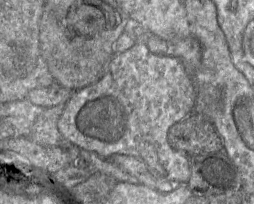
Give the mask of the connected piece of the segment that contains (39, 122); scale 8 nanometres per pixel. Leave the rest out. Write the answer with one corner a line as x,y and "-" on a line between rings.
59,104
44,109
31,128
30,139
44,147
59,147
65,140
58,130
58,120
64,108
65,104

